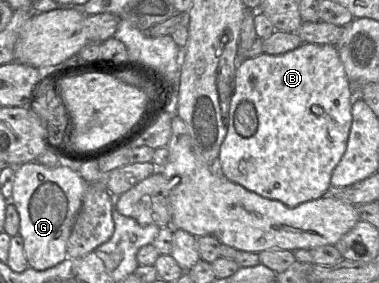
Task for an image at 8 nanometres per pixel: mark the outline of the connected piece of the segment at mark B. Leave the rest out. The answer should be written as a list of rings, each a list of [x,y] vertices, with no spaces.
[[[304,42],[298,48],[283,54],[262,53],[253,58],[240,59],[235,72],[234,90],[230,100],[228,131],[221,144],[216,165],[229,181],[237,183],[264,198],[278,200],[289,208],[295,208],[302,203],[322,198],[331,189],[332,172],[346,150],[352,124],[353,100],[354,95],[350,89],[350,80],[345,73],[335,45]]]

